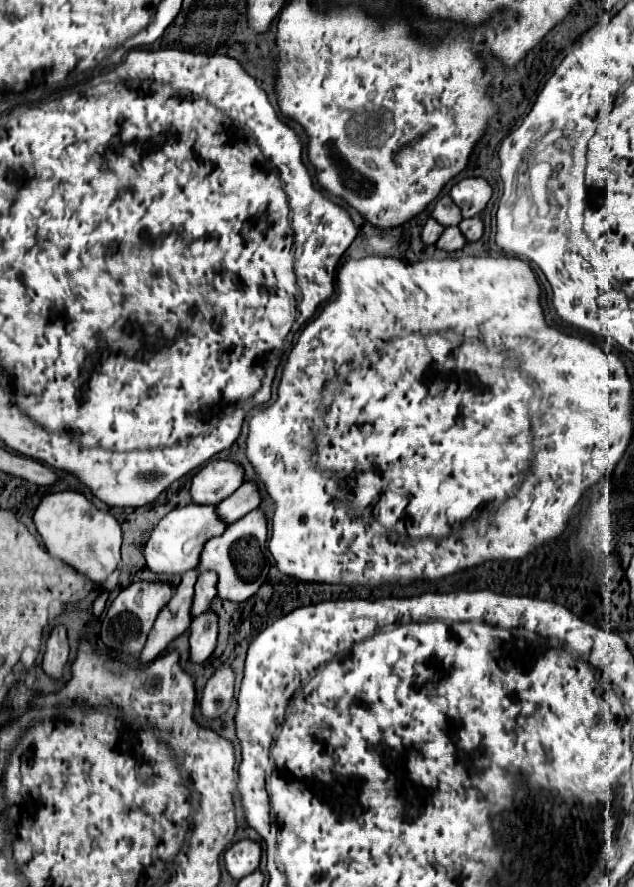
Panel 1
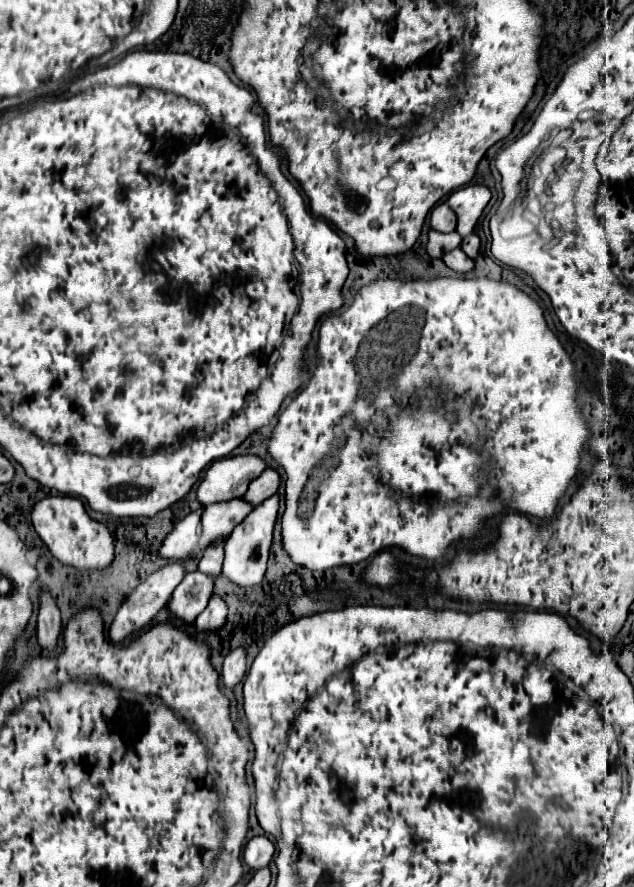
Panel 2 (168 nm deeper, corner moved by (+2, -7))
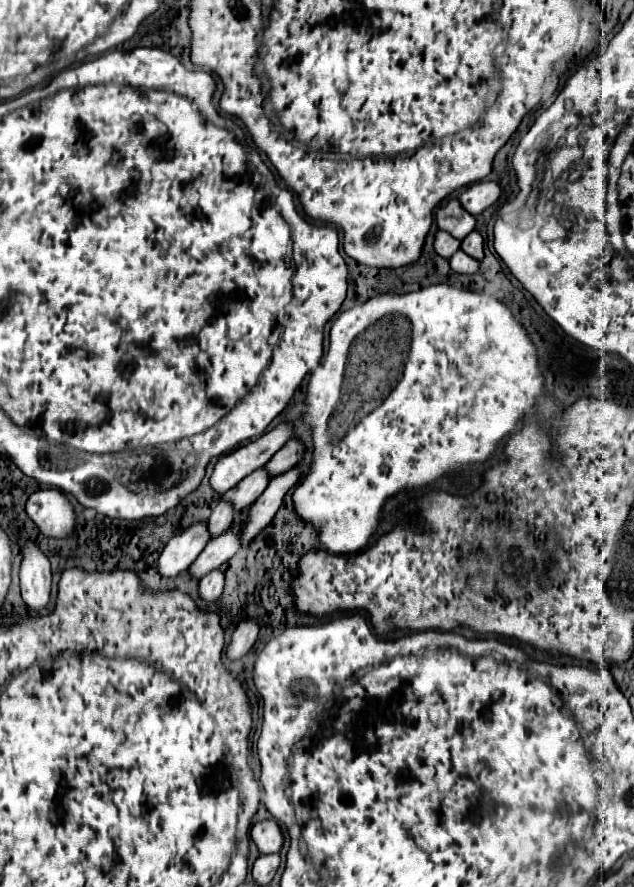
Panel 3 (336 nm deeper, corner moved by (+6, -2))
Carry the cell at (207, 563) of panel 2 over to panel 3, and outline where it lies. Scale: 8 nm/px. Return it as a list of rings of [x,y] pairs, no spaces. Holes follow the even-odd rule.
[[[218,503],[208,519],[208,529],[210,529],[212,539],[224,535],[232,527],[232,523],[234,523],[232,507],[228,507],[228,503]]]

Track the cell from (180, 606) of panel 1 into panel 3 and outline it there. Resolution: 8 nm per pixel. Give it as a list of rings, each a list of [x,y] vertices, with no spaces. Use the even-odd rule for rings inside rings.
[[[232,525],[228,535],[222,535],[220,539],[212,539],[206,545],[206,549],[200,553],[200,557],[190,565],[190,569],[188,569],[190,579],[200,581],[204,575],[218,569],[222,563],[226,563],[238,549],[240,549],[238,527]]]

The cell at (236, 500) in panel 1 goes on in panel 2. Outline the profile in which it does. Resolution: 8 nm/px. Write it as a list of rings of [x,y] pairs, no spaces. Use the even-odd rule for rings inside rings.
[[[268,468],[266,472],[262,472],[256,480],[252,480],[248,492],[244,494],[244,498],[248,502],[252,502],[254,506],[258,506],[260,502],[264,502],[268,496],[276,494],[280,486],[280,474],[274,468]]]

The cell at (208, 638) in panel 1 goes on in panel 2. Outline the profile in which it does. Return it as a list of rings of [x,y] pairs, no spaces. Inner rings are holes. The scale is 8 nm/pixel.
[[[212,596],[208,606],[204,608],[204,612],[196,618],[196,628],[198,632],[210,632],[210,630],[218,630],[224,622],[226,622],[226,614],[228,614],[228,606],[220,596]]]

